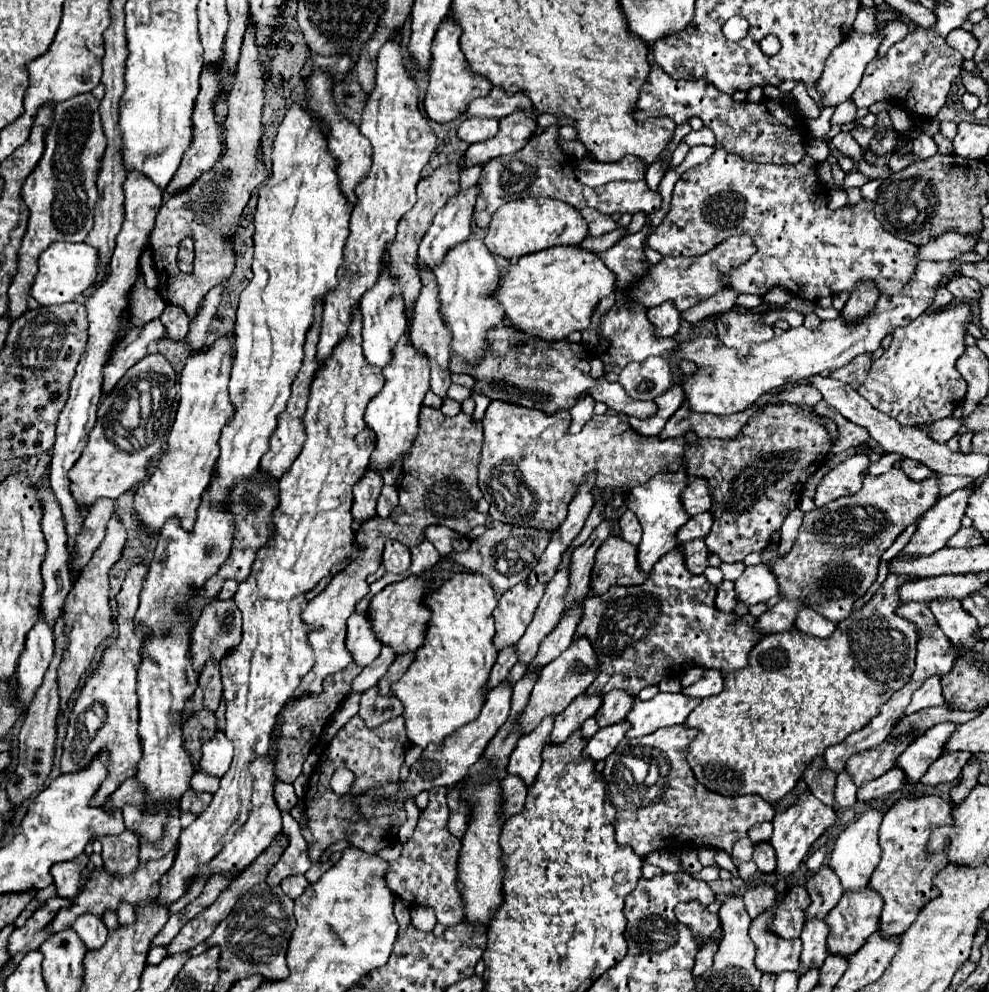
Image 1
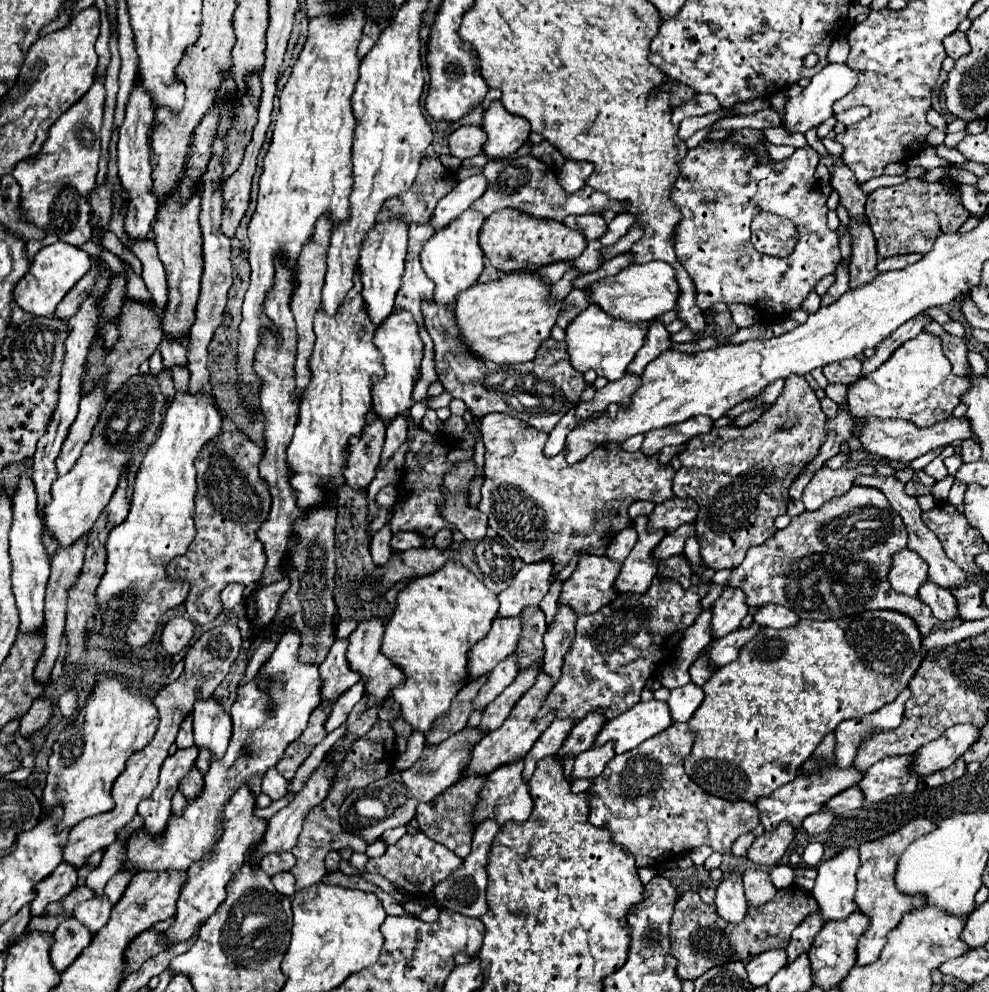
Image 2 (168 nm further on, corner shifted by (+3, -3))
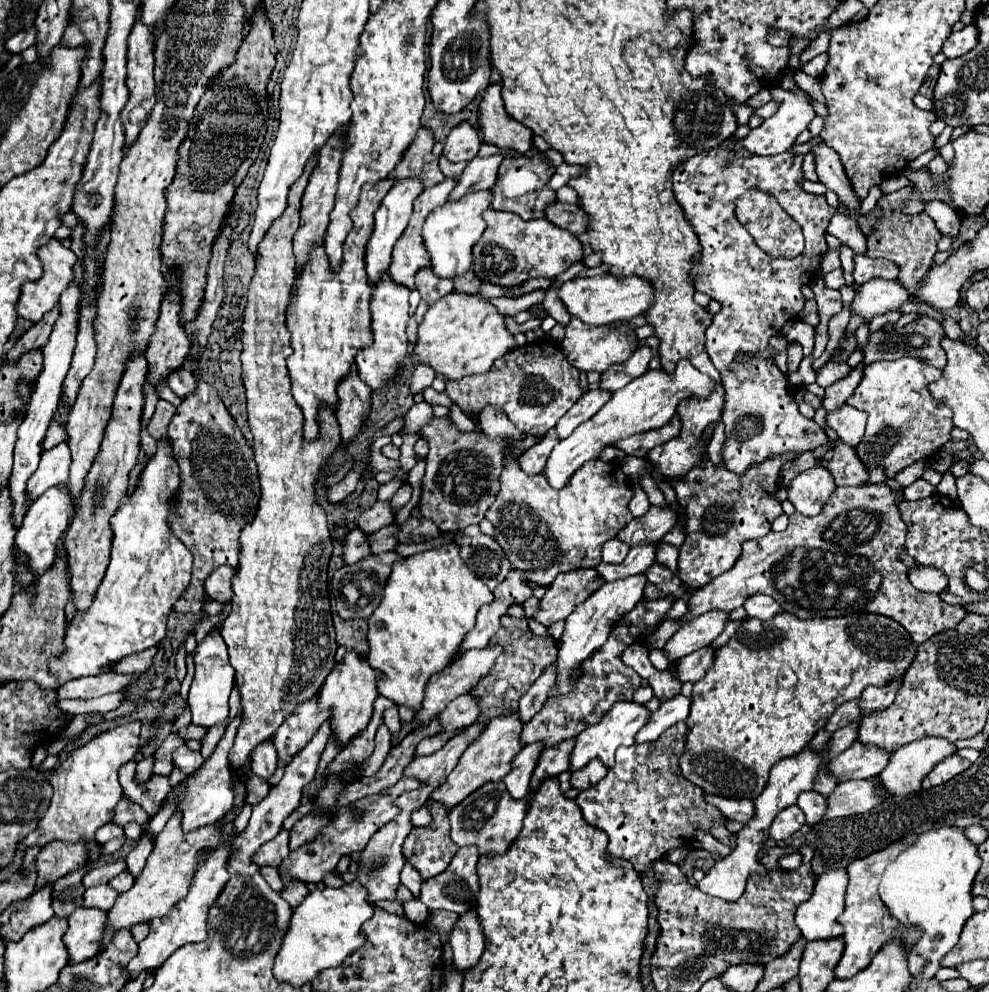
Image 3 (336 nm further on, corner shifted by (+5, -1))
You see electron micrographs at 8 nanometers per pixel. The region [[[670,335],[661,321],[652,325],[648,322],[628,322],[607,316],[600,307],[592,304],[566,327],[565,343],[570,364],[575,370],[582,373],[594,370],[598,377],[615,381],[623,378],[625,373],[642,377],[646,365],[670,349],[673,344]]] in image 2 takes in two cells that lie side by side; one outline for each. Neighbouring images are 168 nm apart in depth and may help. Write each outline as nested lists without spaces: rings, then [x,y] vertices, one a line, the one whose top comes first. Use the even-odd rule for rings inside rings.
[[[588,305],[566,327],[565,343],[570,364],[578,372],[594,370],[598,377],[604,376],[609,381],[619,380],[625,376],[630,362],[642,348],[648,328],[648,322],[628,322],[612,318],[597,305]]]
[[[655,321],[652,325],[649,325],[644,344],[636,353],[634,360],[630,362],[626,373],[642,377],[646,365],[658,358],[662,352],[670,349],[673,344],[669,338],[670,335],[661,321]]]

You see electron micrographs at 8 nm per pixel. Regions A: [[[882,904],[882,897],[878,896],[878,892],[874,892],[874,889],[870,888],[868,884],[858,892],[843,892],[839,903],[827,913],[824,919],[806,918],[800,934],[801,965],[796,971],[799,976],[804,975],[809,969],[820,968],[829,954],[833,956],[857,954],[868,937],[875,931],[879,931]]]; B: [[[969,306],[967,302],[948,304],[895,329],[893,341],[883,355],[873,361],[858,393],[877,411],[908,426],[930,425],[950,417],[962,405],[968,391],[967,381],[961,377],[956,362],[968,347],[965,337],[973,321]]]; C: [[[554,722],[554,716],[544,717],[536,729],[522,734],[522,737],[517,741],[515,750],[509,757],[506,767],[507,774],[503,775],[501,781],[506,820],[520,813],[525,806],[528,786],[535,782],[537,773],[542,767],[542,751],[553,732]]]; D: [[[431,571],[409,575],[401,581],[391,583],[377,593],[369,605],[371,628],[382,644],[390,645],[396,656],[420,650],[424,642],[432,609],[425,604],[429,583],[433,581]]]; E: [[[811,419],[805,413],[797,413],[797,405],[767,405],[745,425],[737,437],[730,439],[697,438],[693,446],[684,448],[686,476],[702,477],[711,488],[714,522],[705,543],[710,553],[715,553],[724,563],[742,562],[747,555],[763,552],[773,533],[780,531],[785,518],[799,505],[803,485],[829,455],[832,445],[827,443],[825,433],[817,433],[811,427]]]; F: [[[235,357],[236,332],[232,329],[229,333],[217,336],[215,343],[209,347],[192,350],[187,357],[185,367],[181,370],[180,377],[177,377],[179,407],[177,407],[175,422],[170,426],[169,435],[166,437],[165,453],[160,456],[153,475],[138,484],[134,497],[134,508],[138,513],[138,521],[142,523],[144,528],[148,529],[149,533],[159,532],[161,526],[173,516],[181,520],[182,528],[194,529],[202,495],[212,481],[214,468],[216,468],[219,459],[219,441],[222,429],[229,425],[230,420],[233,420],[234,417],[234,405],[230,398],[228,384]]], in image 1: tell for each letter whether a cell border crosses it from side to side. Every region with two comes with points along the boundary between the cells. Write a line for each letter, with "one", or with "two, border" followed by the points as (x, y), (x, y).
A: two, border (824, 918), (829, 927), (825, 942), (825, 947), (829, 953)
B: one
C: two, border (507, 774), (517, 774), (528, 785)
D: one
E: one
F: one

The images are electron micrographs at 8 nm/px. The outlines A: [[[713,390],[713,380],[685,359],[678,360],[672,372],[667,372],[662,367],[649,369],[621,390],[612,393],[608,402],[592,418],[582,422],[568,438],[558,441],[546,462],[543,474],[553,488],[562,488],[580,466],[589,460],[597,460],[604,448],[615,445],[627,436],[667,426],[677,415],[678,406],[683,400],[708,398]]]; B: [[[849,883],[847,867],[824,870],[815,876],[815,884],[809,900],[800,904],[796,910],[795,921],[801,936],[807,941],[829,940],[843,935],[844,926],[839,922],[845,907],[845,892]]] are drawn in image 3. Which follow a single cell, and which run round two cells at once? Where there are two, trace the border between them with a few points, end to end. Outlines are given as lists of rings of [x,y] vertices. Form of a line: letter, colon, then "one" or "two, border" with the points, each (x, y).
A: one
B: one

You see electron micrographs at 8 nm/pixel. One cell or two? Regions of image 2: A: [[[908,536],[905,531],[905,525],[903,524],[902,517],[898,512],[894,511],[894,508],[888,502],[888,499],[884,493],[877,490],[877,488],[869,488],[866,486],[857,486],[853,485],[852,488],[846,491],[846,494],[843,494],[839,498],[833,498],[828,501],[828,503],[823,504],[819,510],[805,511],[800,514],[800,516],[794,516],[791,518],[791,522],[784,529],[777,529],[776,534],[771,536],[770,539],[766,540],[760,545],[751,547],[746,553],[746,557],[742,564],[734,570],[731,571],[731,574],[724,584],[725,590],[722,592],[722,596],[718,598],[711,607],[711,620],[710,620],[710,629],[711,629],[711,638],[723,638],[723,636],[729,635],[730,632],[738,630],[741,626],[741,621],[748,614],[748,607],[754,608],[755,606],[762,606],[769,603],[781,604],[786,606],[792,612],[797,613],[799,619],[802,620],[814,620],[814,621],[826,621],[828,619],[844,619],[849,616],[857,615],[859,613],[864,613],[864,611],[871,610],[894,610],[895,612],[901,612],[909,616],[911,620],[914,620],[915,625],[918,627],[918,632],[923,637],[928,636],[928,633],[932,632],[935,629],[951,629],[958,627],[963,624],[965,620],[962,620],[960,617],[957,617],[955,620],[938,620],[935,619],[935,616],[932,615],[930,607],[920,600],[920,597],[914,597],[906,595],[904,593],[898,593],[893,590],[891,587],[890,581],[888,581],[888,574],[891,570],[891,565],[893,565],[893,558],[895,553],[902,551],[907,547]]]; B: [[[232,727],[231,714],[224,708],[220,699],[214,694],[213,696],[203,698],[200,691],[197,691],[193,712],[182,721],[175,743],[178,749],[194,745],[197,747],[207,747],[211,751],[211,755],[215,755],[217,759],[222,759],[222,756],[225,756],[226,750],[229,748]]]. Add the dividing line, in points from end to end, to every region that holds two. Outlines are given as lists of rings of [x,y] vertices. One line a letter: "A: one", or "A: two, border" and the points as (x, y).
A: two, border (725, 589), (733, 587), (741, 590), (745, 596), (744, 601), (749, 606)
B: two, border (191, 715), (192, 735), (195, 744)

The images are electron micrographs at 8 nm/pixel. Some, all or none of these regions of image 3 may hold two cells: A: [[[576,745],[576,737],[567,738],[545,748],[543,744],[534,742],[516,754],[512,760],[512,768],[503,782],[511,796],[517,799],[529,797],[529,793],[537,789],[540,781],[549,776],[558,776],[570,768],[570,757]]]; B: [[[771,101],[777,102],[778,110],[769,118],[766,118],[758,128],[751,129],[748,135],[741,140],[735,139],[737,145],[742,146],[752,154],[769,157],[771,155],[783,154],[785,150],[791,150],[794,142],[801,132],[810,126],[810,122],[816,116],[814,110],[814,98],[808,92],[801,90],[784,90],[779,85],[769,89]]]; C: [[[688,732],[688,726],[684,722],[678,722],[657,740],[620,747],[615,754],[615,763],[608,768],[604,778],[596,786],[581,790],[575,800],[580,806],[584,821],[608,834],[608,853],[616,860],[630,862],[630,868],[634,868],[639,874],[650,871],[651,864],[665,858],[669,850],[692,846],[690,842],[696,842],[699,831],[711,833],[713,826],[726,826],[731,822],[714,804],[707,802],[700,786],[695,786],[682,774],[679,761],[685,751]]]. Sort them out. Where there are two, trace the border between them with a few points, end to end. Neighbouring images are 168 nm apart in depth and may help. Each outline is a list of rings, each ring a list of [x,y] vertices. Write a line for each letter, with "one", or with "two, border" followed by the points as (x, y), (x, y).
A: two, border (545, 748), (537, 759), (531, 773), (528, 788), (530, 791)
B: one
C: one

